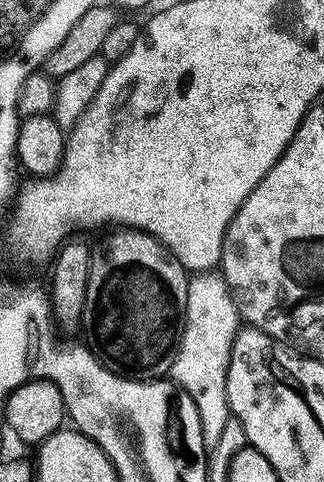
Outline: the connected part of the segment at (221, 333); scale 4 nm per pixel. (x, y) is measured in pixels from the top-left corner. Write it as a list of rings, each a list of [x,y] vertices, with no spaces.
[[[219,272],[192,273],[188,278],[184,323],[176,353],[172,357],[171,380],[194,401],[201,416],[202,435],[208,447],[220,441],[230,422],[226,399],[226,375],[232,343],[241,328],[242,318],[232,300],[232,288]]]

